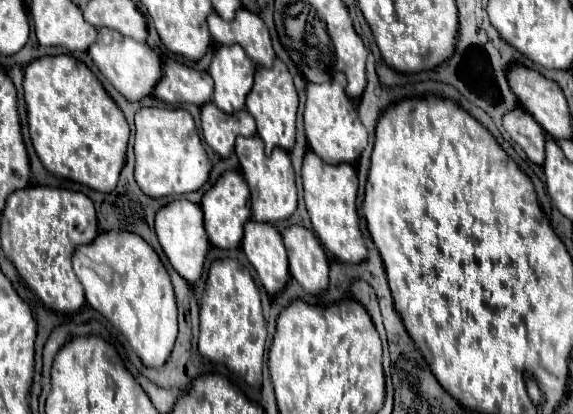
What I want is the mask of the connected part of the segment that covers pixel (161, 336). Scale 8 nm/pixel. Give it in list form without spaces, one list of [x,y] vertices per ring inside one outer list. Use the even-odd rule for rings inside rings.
[[[106,231],[100,233],[92,243],[80,245],[74,251],[74,271],[84,285],[86,301],[90,307],[100,311],[132,345],[136,355],[142,359],[146,367],[162,367],[174,347],[176,335],[178,335],[178,309],[176,309],[176,297],[172,289],[170,275],[166,267],[162,265],[156,251],[136,233],[130,231]],[[96,267],[110,267],[112,273],[96,273]]]

